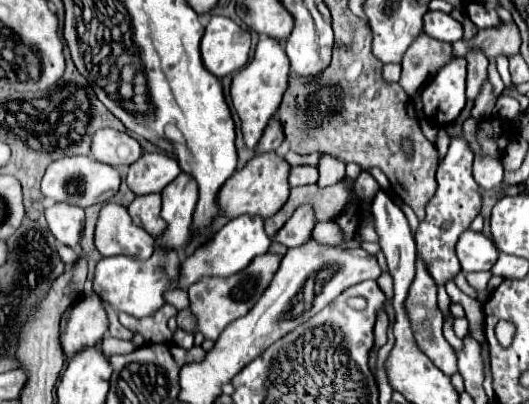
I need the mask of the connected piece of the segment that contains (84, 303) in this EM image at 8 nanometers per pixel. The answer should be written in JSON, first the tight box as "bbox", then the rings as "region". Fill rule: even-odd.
{"bbox":[59,294,109,362],"region":[[[97,294],[83,296],[61,318],[59,342],[67,362],[85,348],[97,346],[109,328],[103,302]]]}

